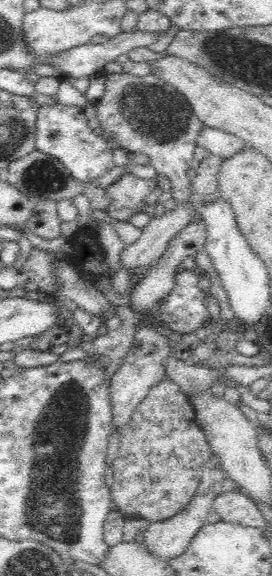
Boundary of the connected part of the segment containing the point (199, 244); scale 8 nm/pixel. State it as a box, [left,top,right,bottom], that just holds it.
[129,222,206,336]

